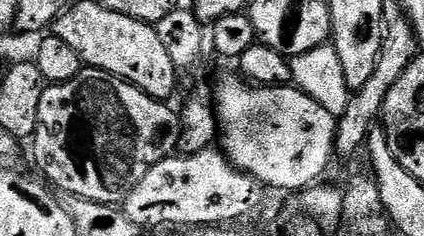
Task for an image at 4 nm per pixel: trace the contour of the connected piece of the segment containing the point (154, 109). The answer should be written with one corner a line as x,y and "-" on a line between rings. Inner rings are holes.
85,68
82,69
79,76
75,76
75,80
46,85
43,96
39,100
39,124
37,130
33,133
31,145
33,145
33,158
37,161
38,168
45,173
43,175
44,181
56,187
61,194
74,194
83,200
121,204
124,203
125,198
131,192
131,188
135,188
135,184
139,184
139,180
143,180
143,176
147,176
147,172
151,172
151,168
155,168
155,164
159,164
164,158
170,157
177,150
180,131
181,119
178,111
172,110
169,104
166,104
162,99
147,96
140,88
132,86
124,78
116,78
113,74
108,74
102,70

